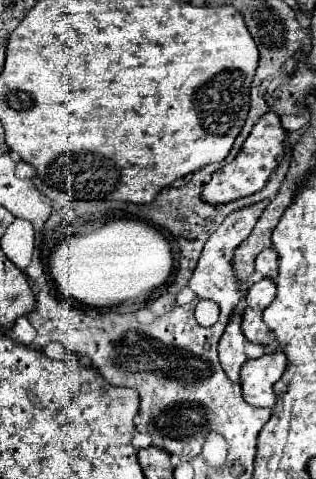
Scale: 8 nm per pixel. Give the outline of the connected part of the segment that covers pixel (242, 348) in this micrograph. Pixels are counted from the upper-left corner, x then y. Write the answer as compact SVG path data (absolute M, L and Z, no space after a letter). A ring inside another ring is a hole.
M231 317L221 341L219 341L219 361L227 379L239 383L239 371L245 361L265 355L265 349L257 343L251 343L241 333L241 317Z

